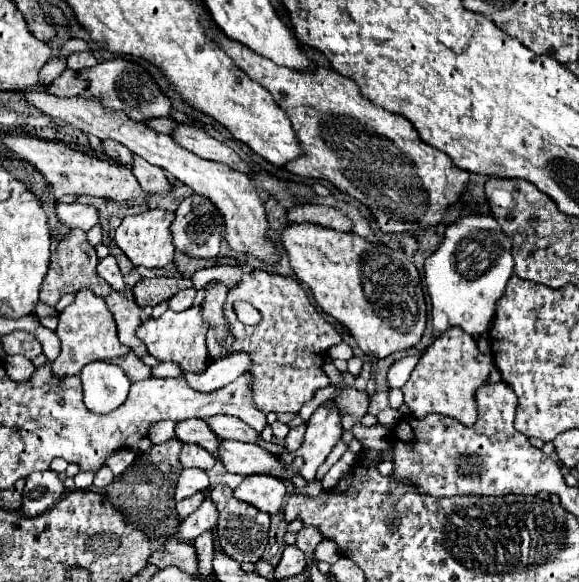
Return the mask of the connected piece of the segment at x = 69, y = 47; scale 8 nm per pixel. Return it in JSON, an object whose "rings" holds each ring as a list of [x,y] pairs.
{"rings":[[[71,38],[71,40],[67,40],[67,42],[63,44],[61,54],[63,54],[63,56],[69,56],[69,54],[73,54],[73,52],[81,52],[81,50],[89,50],[89,52],[91,52],[91,48],[89,48],[89,44],[87,44],[85,40]]]}

